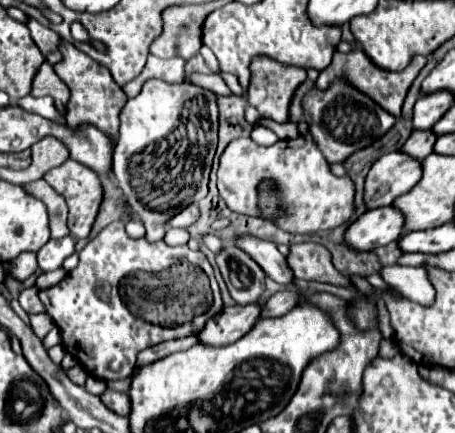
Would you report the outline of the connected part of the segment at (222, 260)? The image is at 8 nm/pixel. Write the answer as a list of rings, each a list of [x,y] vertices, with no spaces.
[[[228,244],[216,256],[216,264],[236,304],[250,304],[260,300],[262,292],[266,290],[266,284],[264,284],[266,274],[264,270],[260,270],[260,266],[252,258],[248,258],[248,254]]]

